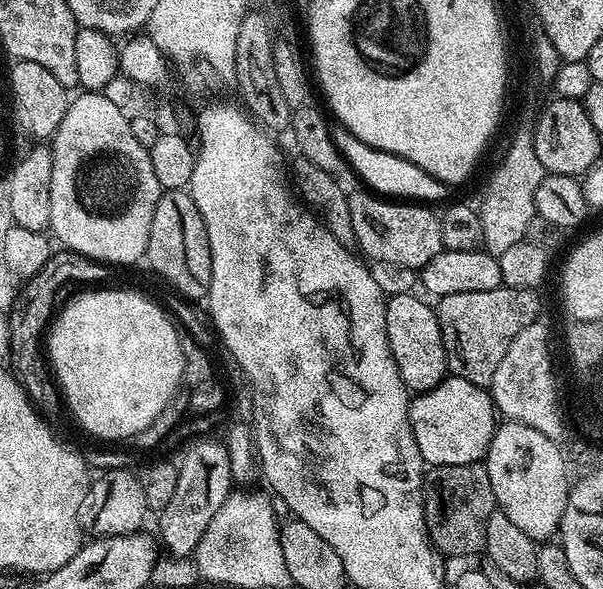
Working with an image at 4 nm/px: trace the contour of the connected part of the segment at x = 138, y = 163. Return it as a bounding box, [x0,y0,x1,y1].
[49,90,163,265]

